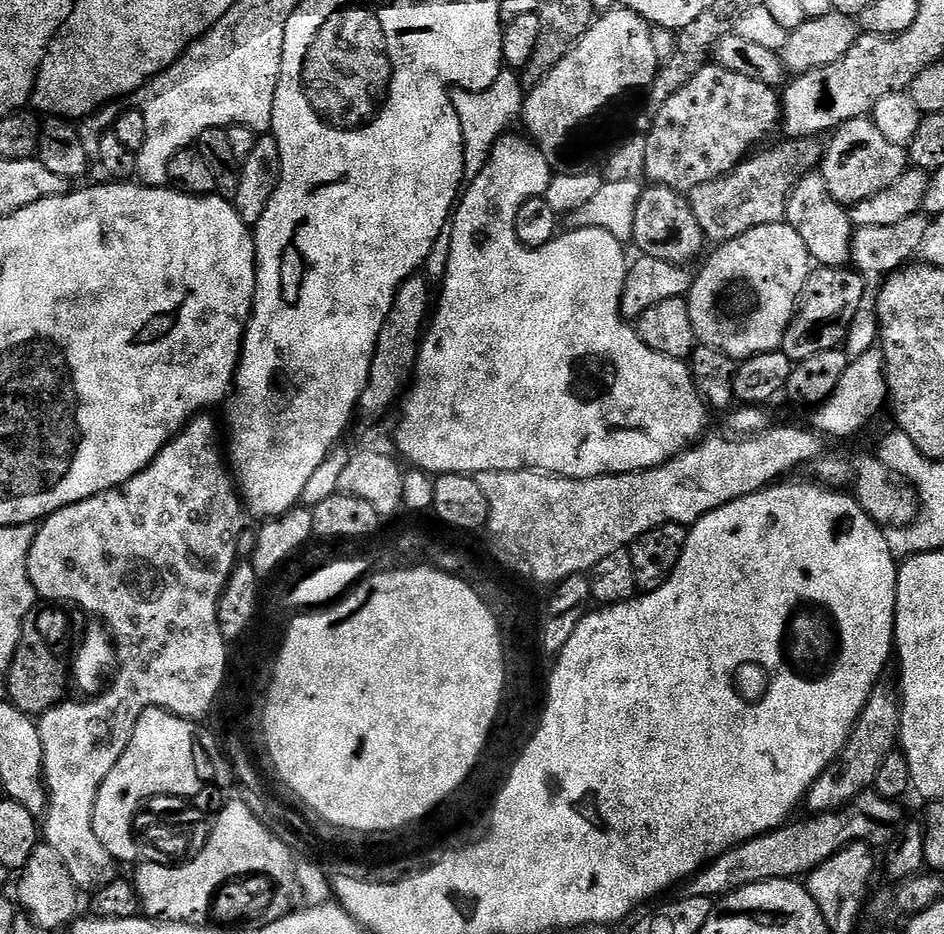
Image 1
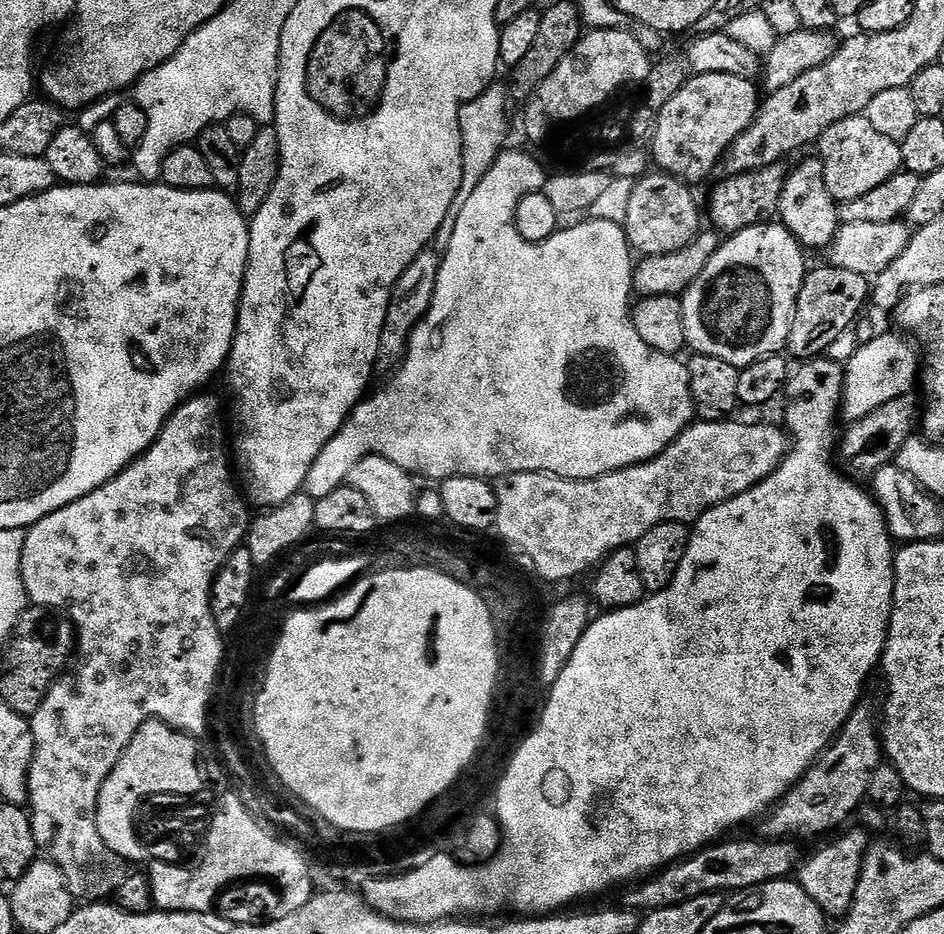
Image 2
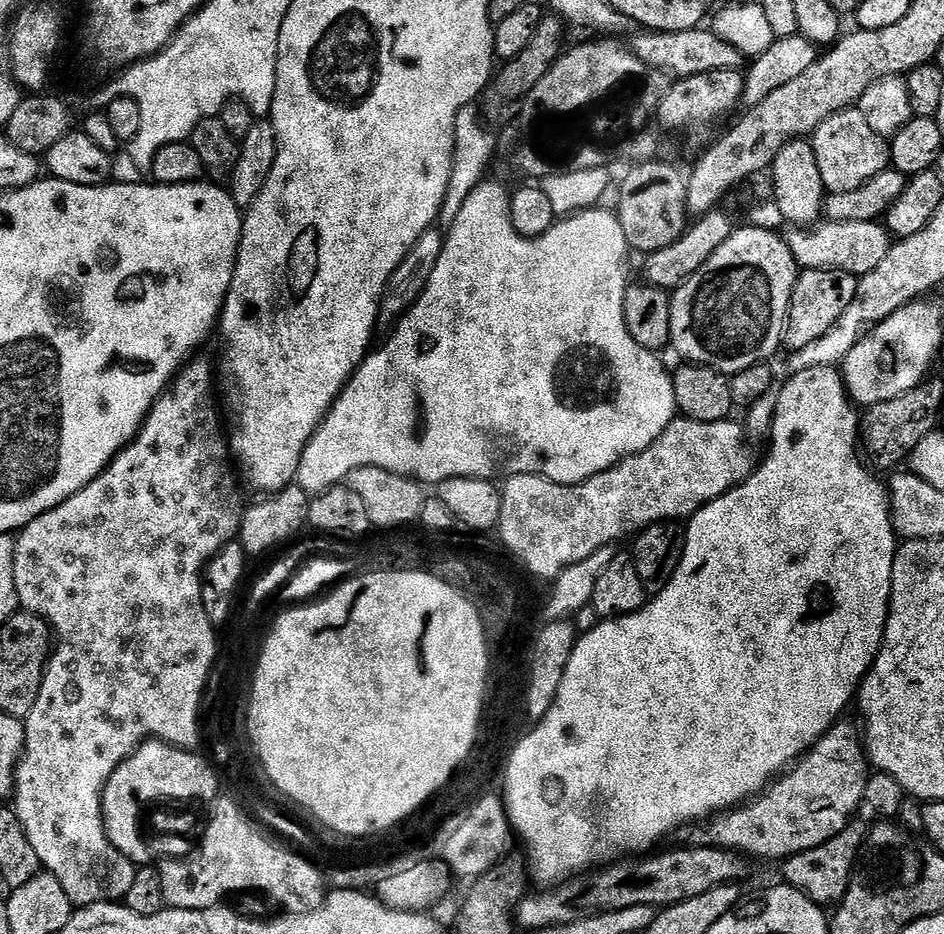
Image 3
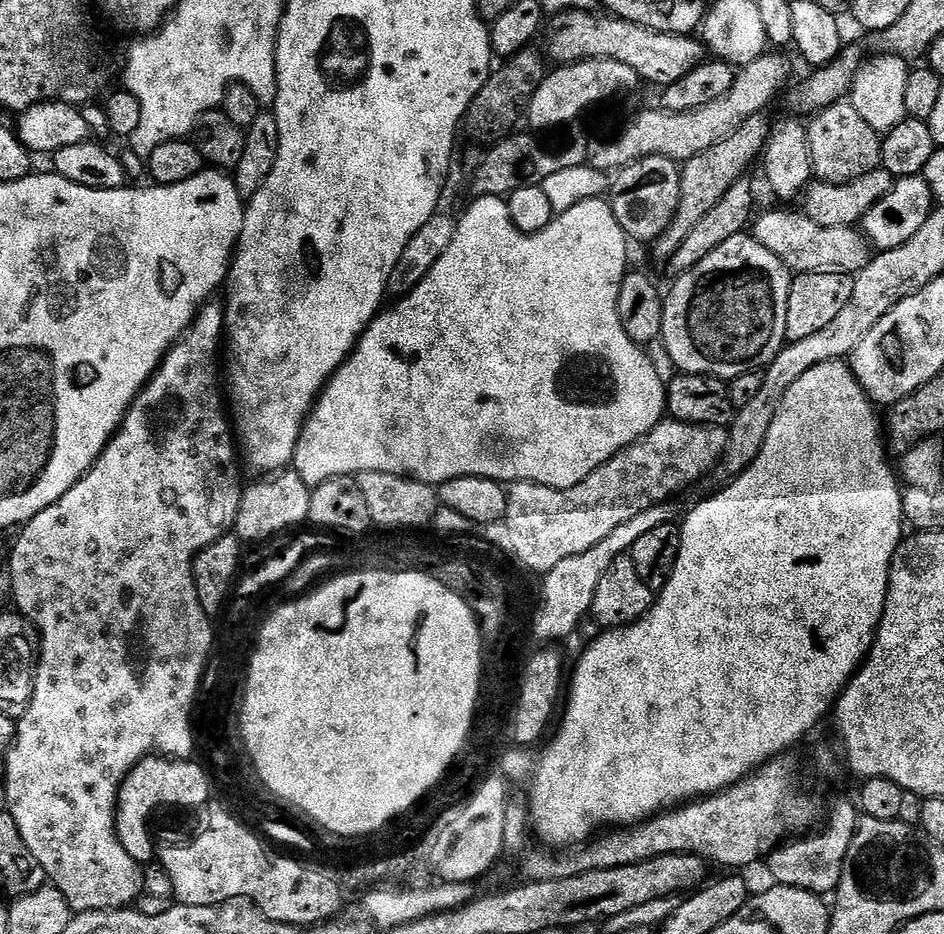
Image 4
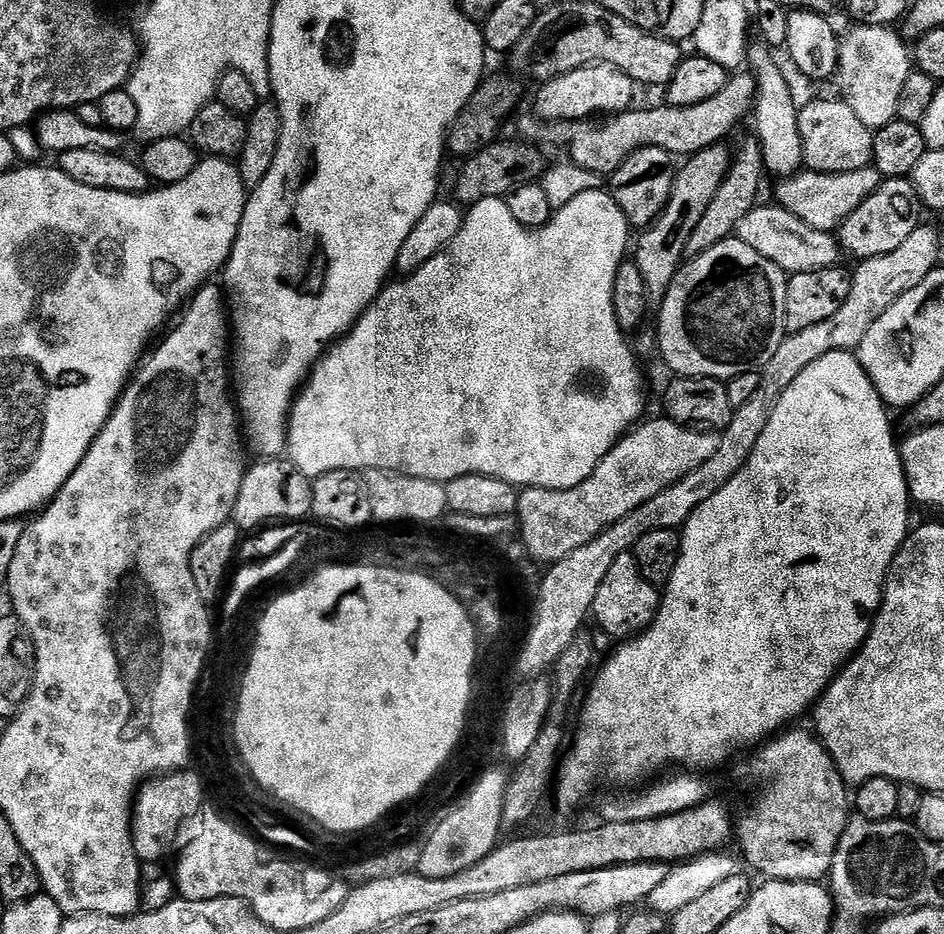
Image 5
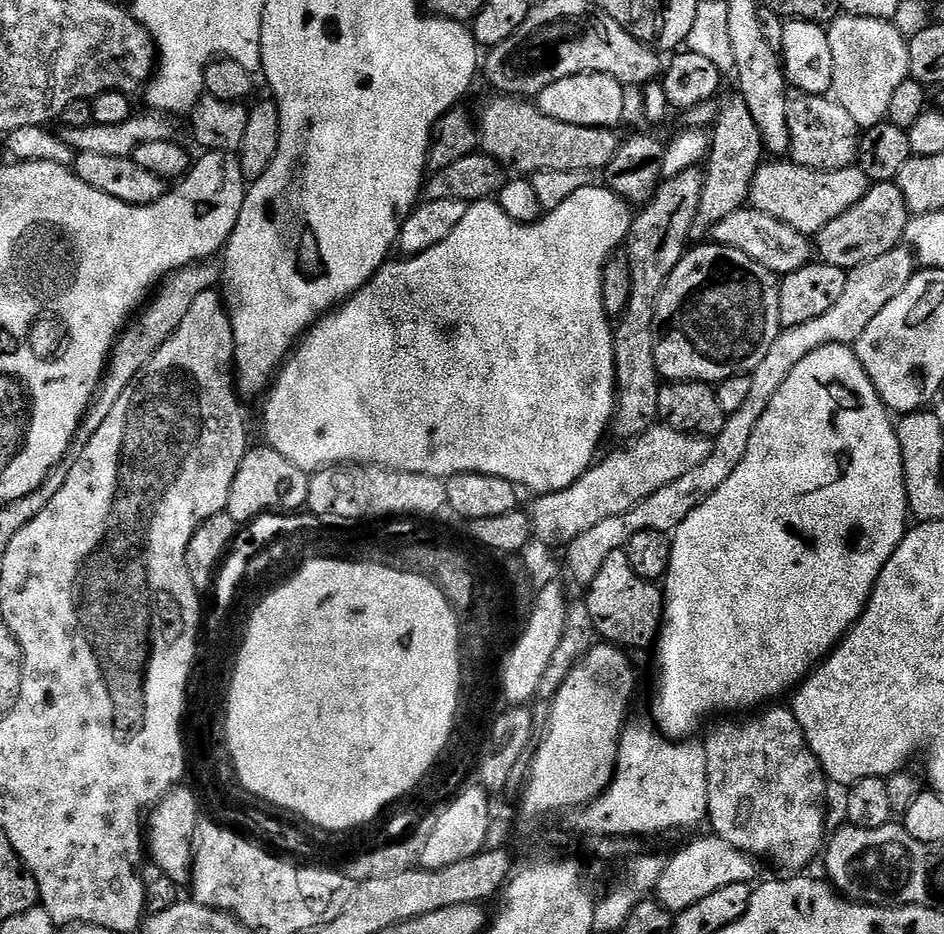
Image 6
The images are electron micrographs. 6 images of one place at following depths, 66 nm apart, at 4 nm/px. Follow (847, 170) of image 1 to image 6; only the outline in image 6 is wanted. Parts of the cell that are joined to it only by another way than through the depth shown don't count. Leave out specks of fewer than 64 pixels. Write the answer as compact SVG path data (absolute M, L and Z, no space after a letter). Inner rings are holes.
M797 95L788 109L790 122L790 153L791 163L803 168L813 168L829 172L853 167L860 155L860 137L862 130L854 118L850 118L847 110L827 95ZM797 99L797 100L796 100Z

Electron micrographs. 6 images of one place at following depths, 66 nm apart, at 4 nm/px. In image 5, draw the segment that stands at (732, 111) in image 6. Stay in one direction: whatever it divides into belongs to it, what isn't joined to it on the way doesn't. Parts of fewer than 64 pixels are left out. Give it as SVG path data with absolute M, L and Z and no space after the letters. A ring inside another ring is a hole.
M756 138L744 140L740 149L735 149L731 168L728 169L722 186L718 186L718 194L714 194L714 202L710 202L706 214L702 214L702 222L694 226L694 234L690 234L687 255L700 256L710 246L718 246L718 242L729 239L735 233L738 222L750 214L752 208L757 207L760 196L760 183L766 179L764 170L764 155L760 149L760 141Z

